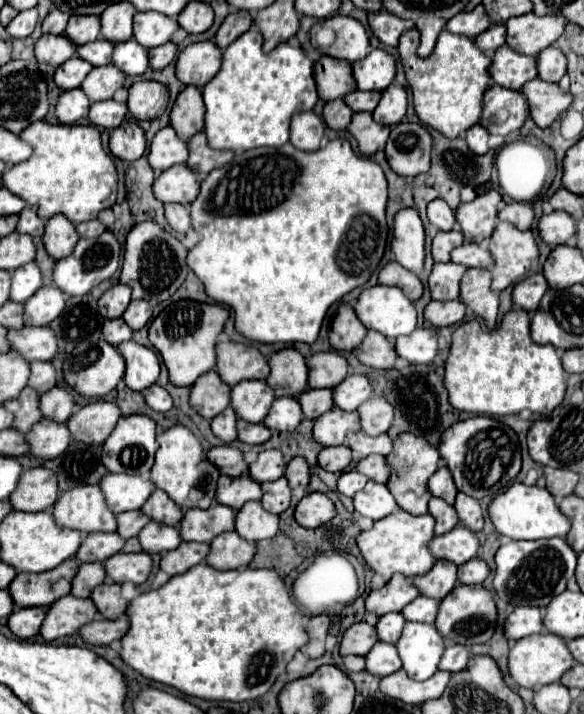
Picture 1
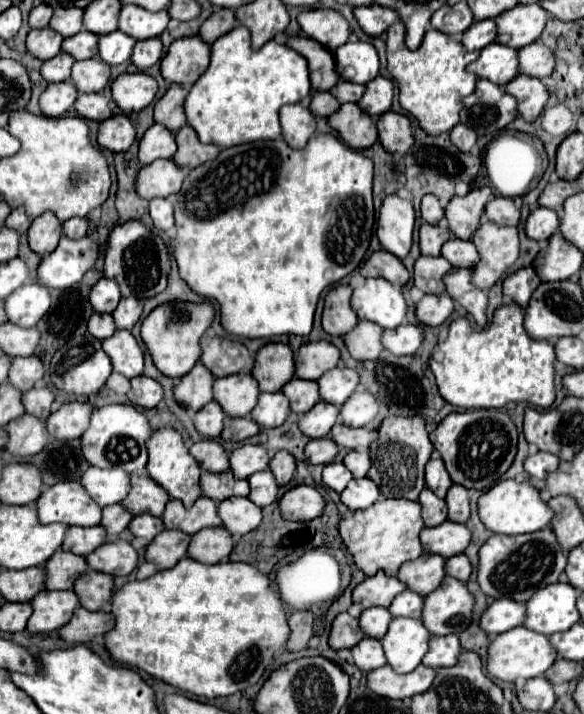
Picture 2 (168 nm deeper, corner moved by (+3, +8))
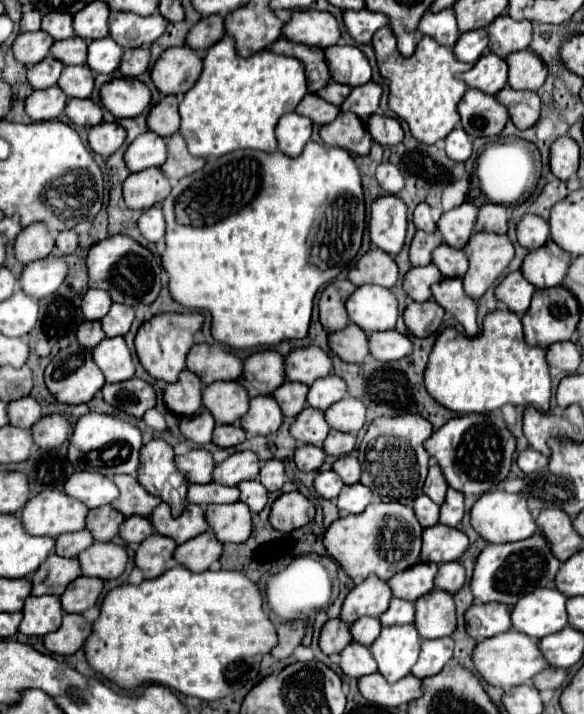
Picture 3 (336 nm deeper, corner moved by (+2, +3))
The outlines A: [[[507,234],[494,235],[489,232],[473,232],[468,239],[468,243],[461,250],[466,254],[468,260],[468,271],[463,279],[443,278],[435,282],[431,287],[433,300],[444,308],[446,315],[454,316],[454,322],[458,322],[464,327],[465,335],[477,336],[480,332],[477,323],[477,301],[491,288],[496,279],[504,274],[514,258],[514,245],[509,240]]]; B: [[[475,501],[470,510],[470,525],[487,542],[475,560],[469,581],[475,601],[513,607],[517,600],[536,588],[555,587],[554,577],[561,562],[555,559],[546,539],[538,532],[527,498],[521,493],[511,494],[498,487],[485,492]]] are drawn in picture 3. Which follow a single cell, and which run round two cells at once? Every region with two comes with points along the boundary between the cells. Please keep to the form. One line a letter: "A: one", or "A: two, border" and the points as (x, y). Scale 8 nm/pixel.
A: two, border (463, 279), (462, 287), (465, 293), (476, 301)
B: two, border (537, 532), (516, 541), (487, 543)

